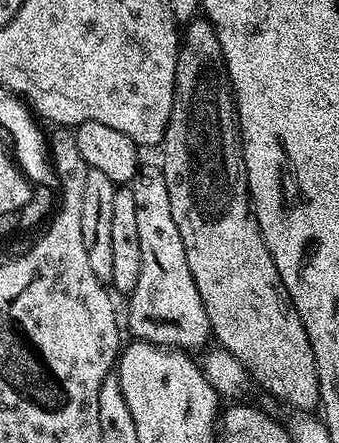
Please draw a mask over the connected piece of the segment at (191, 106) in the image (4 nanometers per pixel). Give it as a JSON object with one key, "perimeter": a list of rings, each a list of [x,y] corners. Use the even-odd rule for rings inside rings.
{"perimeter":[[[195,19],[185,26],[184,32],[180,37],[180,44],[178,46],[178,62],[176,63],[176,79],[174,80],[174,102],[172,103],[172,115],[170,116],[170,122],[166,128],[166,138],[162,141],[160,146],[160,152],[162,152],[162,161],[160,160],[160,168],[164,175],[164,183],[168,183],[168,199],[172,199],[172,219],[176,219],[176,227],[180,227],[180,235],[184,239],[184,255],[188,259],[188,271],[192,271],[192,279],[196,283],[196,291],[200,291],[200,299],[204,303],[204,311],[208,315],[208,323],[210,324],[210,331],[213,340],[217,342],[221,348],[227,349],[229,353],[236,358],[236,360],[245,367],[247,374],[251,378],[254,377],[275,397],[278,401],[283,401],[286,405],[291,405],[294,411],[314,411],[319,408],[320,405],[320,383],[318,382],[318,372],[316,371],[316,355],[312,351],[312,343],[308,339],[308,335],[304,331],[304,323],[300,323],[300,315],[296,311],[296,307],[292,303],[290,298],[290,292],[288,287],[284,287],[284,279],[280,279],[280,271],[276,271],[276,263],[272,263],[272,255],[268,251],[268,247],[264,243],[264,235],[260,231],[258,226],[258,220],[254,217],[254,211],[250,203],[250,188],[246,182],[246,164],[244,163],[244,155],[242,154],[242,133],[238,129],[238,107],[234,103],[234,94],[230,88],[230,76],[226,70],[226,64],[224,63],[224,55],[222,54],[222,48],[220,47],[220,39],[216,35],[214,25],[211,21],[205,19]]]}

